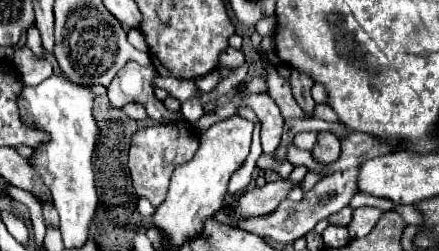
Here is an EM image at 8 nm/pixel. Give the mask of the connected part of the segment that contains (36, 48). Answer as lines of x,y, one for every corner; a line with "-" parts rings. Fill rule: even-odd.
34,27
34,29
30,29
30,33
28,33
28,39
26,39
26,47
36,55
36,59
44,59
44,47
42,47
42,43
40,43
40,35
38,35
38,29

